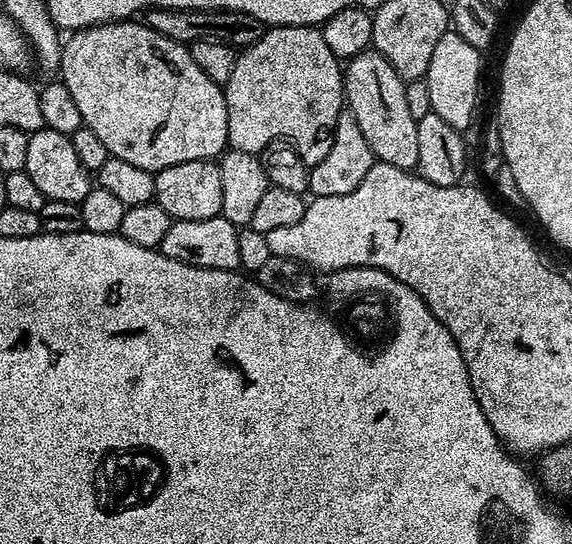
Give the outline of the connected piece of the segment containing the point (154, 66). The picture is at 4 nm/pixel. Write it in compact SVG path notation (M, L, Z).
M130 19L96 24L93 28L73 31L69 35L72 37L63 41L58 76L78 106L81 125L98 134L109 156L142 166L142 170L153 174L166 170L166 166L178 166L178 162L216 160L228 148L223 87L202 74L185 45L158 34L147 23L136 23Z

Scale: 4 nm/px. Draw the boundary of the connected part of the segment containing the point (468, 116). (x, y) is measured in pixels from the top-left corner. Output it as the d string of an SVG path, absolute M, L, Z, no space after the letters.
M455 30L442 34L442 38L438 38L438 43L434 46L434 54L430 54L426 79L432 112L438 114L438 118L450 122L450 126L461 130L467 130L476 116L476 99L480 96L480 56L482 56L481 49L470 46L470 42L466 42L466 38L462 38Z

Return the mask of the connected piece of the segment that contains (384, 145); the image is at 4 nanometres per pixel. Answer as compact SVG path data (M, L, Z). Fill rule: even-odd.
M369 50L359 52L357 56L351 57L343 65L344 70L344 99L347 111L354 114L354 122L358 122L358 127L362 129L362 138L370 146L373 157L379 163L398 166L405 170L416 168L418 162L418 130L416 129L416 119L410 114L408 103L406 103L406 81L390 66L390 62L381 52Z

